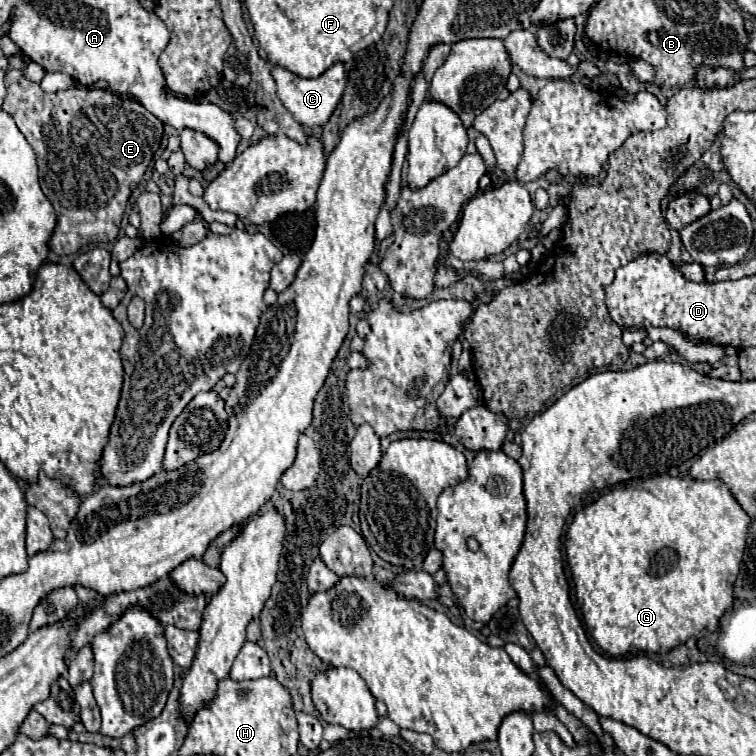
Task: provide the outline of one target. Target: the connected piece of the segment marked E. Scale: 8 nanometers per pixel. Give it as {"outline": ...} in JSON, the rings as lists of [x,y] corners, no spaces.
{"outline":[[[10,69],[6,73],[6,89],[8,95],[2,103],[2,111],[12,115],[18,129],[32,145],[38,157],[42,191],[58,213],[58,225],[48,243],[50,249],[58,255],[72,255],[88,243],[114,241],[120,231],[120,221],[128,197],[132,189],[142,181],[146,167],[160,145],[164,131],[160,119],[156,119],[150,111],[146,111],[140,103],[136,103],[130,97],[124,97],[124,111],[122,111],[122,97],[104,89],[70,87],[66,91],[46,93],[40,89],[40,83],[30,81],[22,69]]]}

